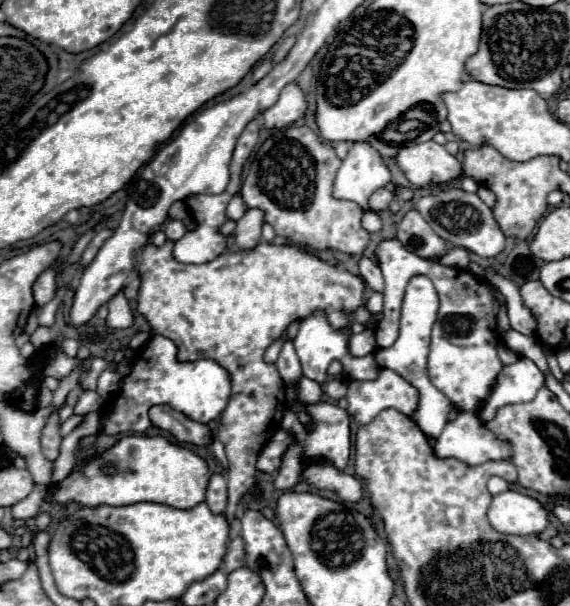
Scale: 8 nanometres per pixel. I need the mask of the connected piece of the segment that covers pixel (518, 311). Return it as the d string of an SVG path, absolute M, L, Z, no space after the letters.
M484 268L484 276L486 280L496 286L500 290L500 294L504 296L506 300L506 306L508 306L508 318L510 318L510 328L520 332L520 334L526 334L526 336L534 336L536 332L536 320L532 316L532 312L522 304L522 298L520 298L520 292L518 292L518 286L502 276L498 270L494 268Z

